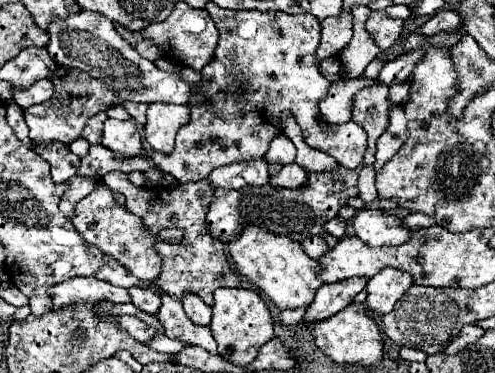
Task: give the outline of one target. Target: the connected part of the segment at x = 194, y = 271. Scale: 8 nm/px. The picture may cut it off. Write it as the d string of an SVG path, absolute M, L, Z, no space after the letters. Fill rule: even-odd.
M110 172L104 178L104 184L114 192L124 194L126 206L132 214L140 216L142 222L154 232L160 234L166 228L184 230L184 238L176 244L172 242L156 242L158 253L164 259L160 276L156 283L174 298L182 298L186 292L200 296L208 306L214 304L212 292L220 286L240 286L240 278L232 272L228 258L224 254L224 244L214 240L206 228L206 210L214 200L214 186L204 178L202 182L178 184L178 186L134 186L128 180L126 172Z

